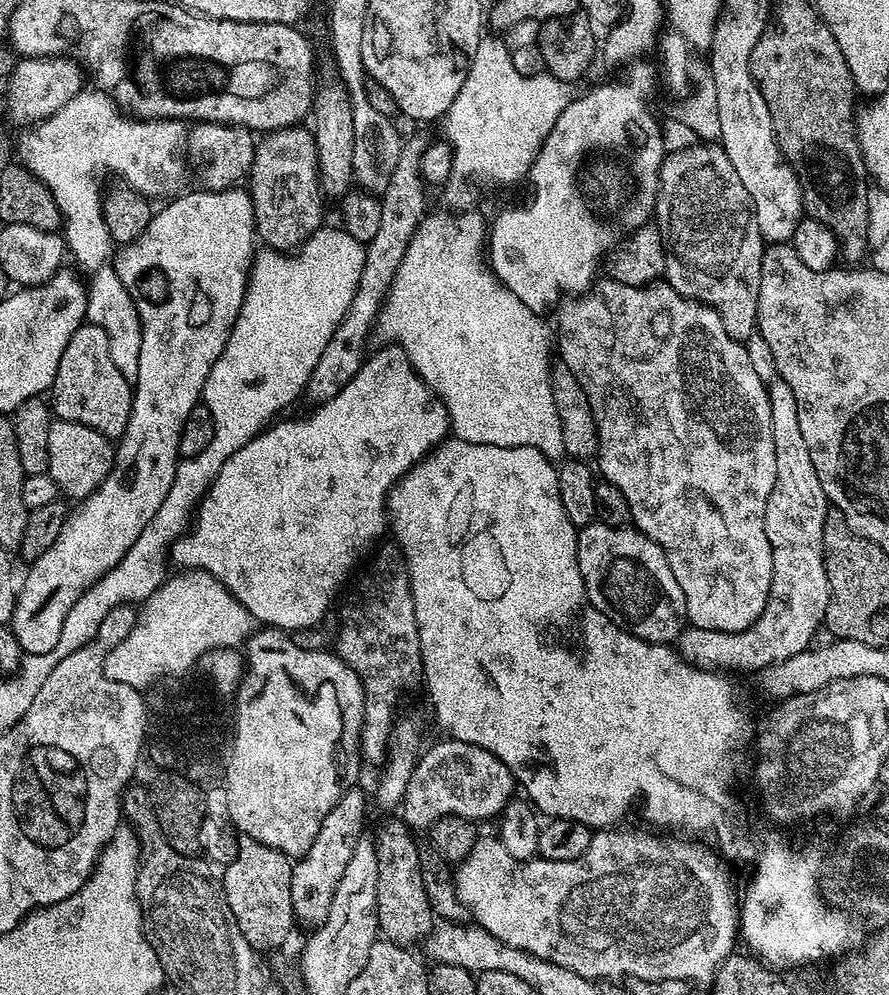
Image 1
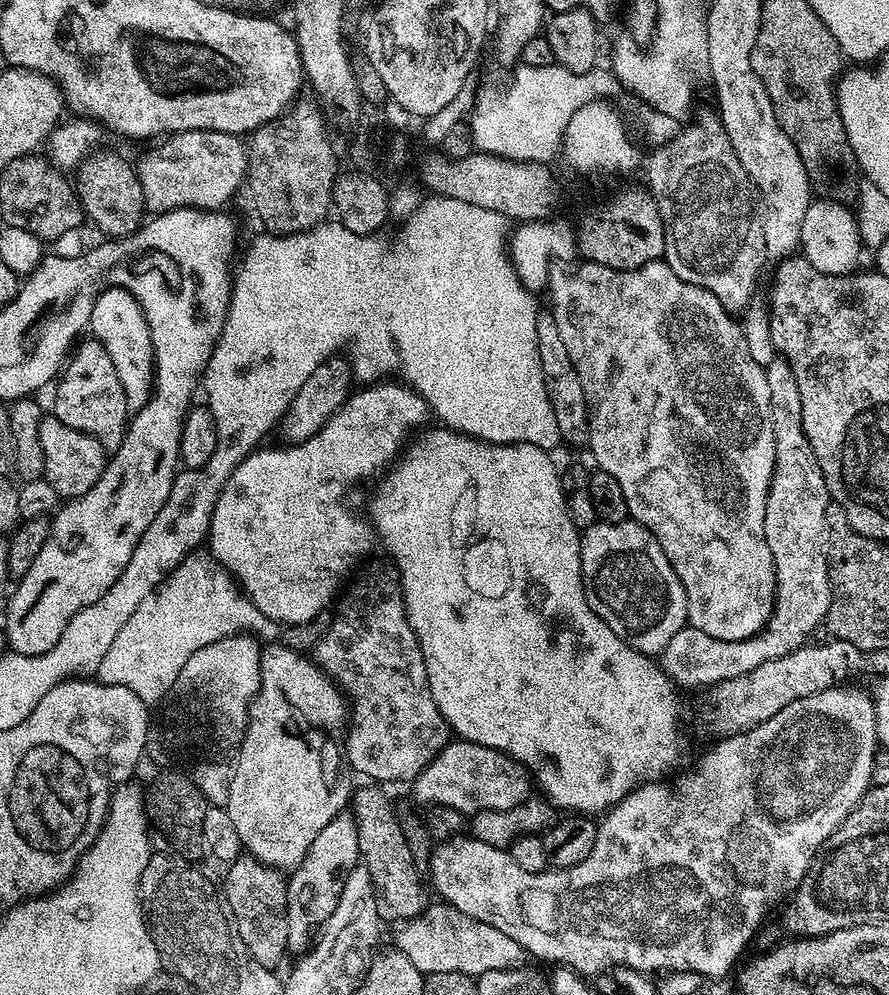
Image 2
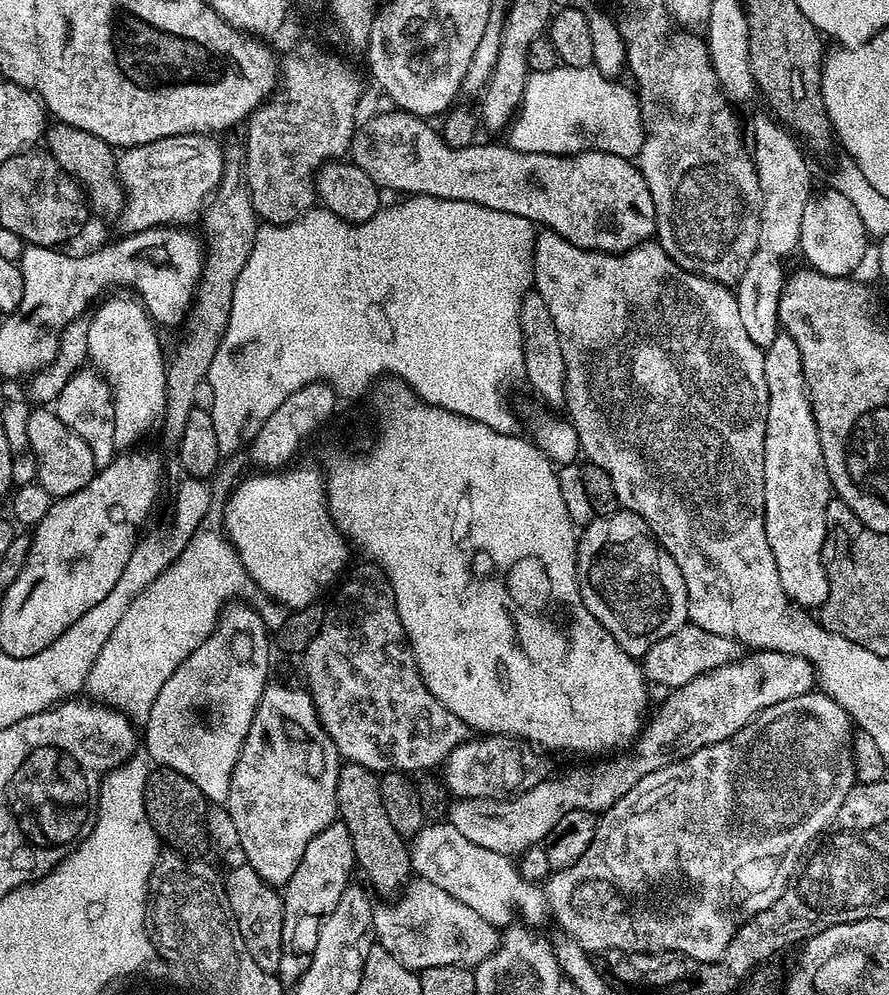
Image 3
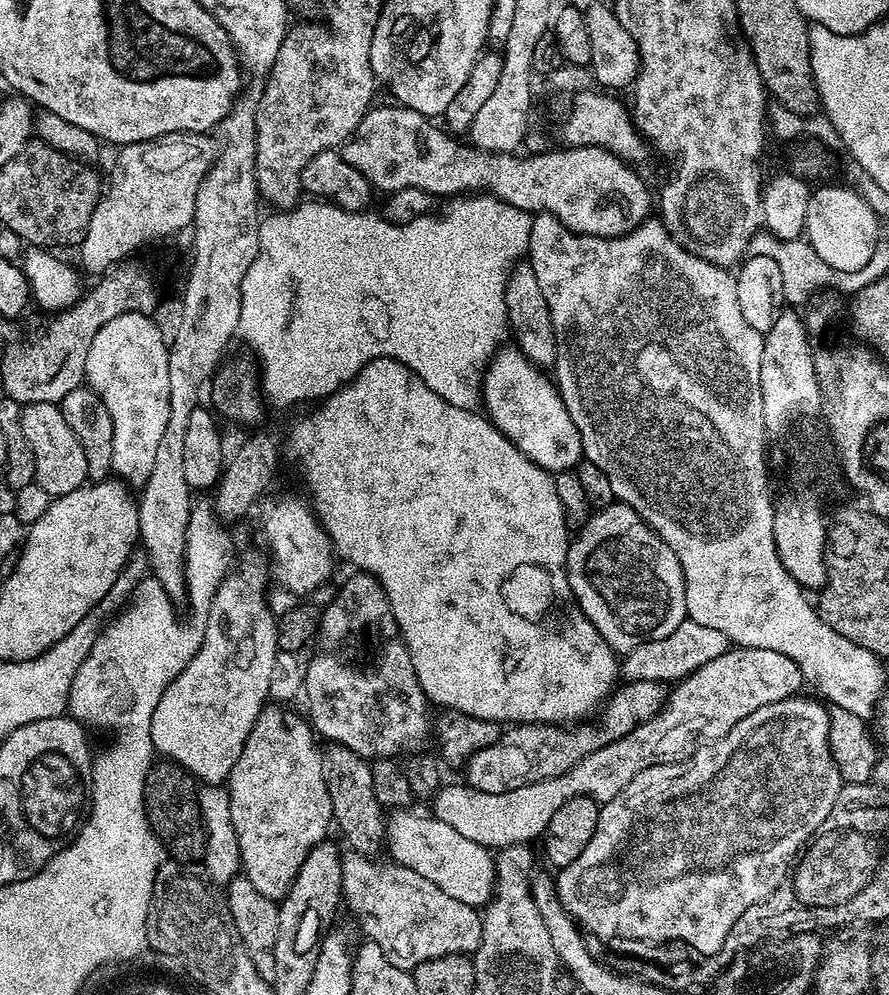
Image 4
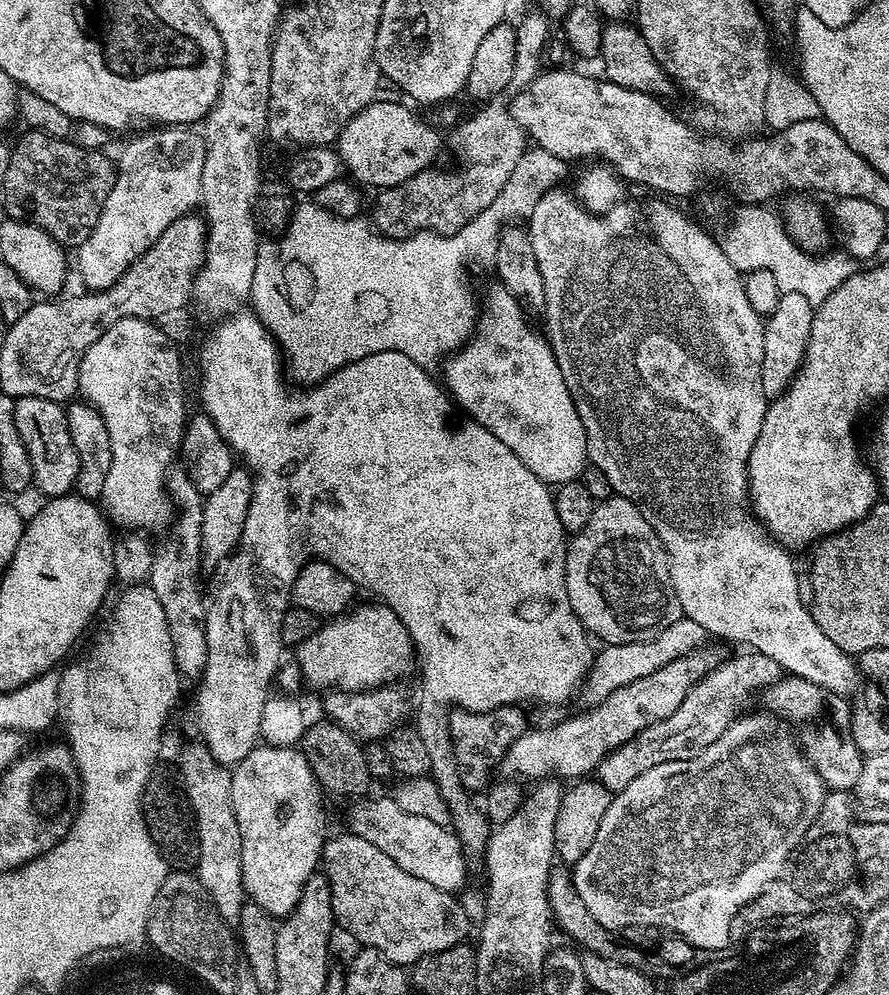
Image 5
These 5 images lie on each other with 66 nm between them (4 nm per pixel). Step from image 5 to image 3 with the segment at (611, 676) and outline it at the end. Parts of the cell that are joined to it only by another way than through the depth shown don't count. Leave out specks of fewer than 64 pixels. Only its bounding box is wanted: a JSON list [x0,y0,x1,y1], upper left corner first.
[642,622,742,690]

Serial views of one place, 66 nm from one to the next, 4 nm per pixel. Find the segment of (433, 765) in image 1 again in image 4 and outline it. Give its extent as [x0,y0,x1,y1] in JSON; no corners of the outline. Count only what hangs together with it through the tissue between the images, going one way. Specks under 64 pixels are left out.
[467,681,670,794]

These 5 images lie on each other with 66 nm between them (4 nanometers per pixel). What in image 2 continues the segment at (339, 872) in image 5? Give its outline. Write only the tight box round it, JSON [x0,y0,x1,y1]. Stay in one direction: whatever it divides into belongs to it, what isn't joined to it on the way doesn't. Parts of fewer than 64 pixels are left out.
[394,902,526,978]

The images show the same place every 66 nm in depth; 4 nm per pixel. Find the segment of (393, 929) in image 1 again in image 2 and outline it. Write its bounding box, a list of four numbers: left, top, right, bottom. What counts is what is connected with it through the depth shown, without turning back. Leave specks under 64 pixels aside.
[350,785,426,922]

